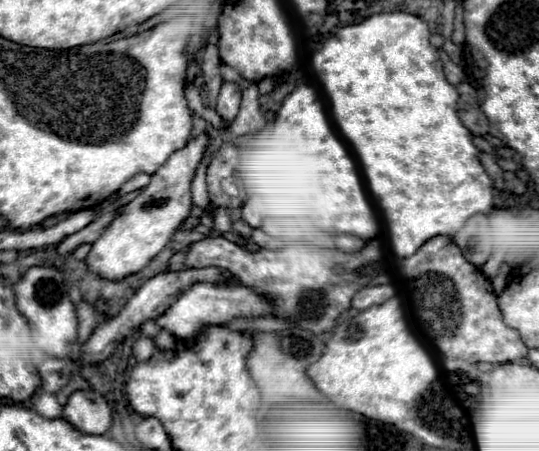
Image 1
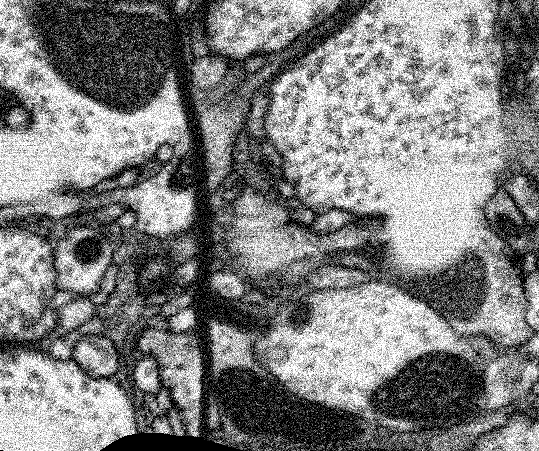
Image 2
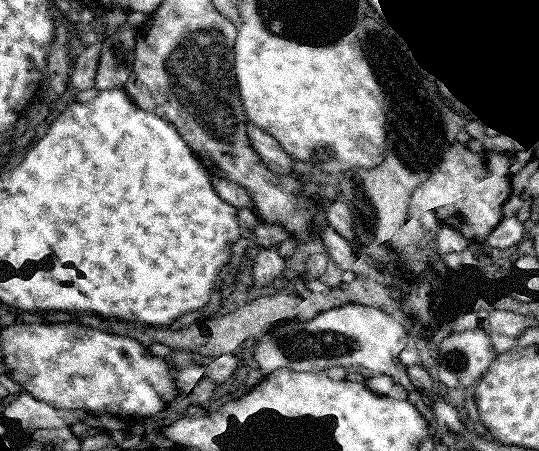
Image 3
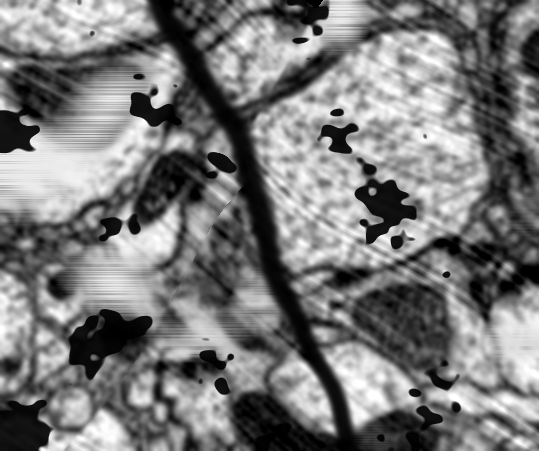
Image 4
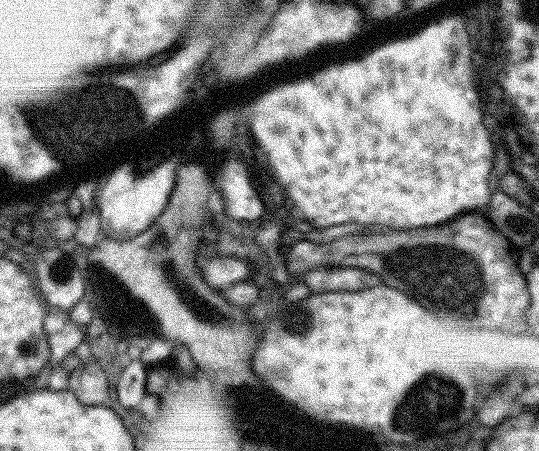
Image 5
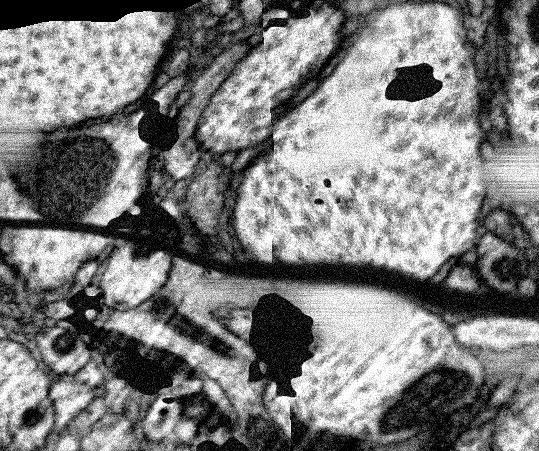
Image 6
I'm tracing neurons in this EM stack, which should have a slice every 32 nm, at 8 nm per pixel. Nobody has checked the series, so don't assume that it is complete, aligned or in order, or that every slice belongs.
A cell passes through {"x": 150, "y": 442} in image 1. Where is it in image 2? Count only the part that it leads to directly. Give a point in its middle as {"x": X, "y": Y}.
{"x": 146, "y": 377}

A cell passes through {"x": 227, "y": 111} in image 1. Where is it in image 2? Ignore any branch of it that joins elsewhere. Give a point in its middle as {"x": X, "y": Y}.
{"x": 207, "y": 73}

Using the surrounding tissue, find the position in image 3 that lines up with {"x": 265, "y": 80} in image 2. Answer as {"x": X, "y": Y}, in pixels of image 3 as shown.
{"x": 167, "y": 331}

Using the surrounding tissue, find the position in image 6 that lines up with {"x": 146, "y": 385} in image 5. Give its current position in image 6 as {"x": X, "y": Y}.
{"x": 179, "y": 416}

